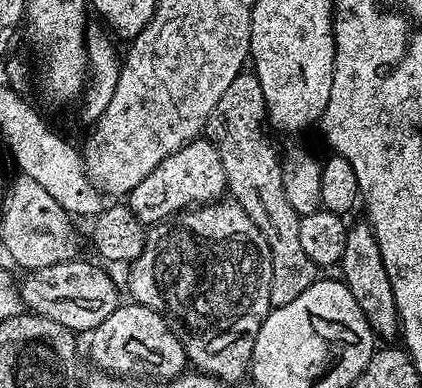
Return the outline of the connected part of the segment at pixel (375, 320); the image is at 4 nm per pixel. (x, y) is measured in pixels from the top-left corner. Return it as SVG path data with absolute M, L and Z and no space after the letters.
M351 223L346 230L344 254L341 267L342 280L352 290L352 298L364 310L364 318L368 318L368 326L373 330L375 337L382 342L394 342L399 339L400 325L396 298L392 294L392 282L388 282L388 270L384 270L384 258L380 258L380 246L376 246L376 238L369 223Z

